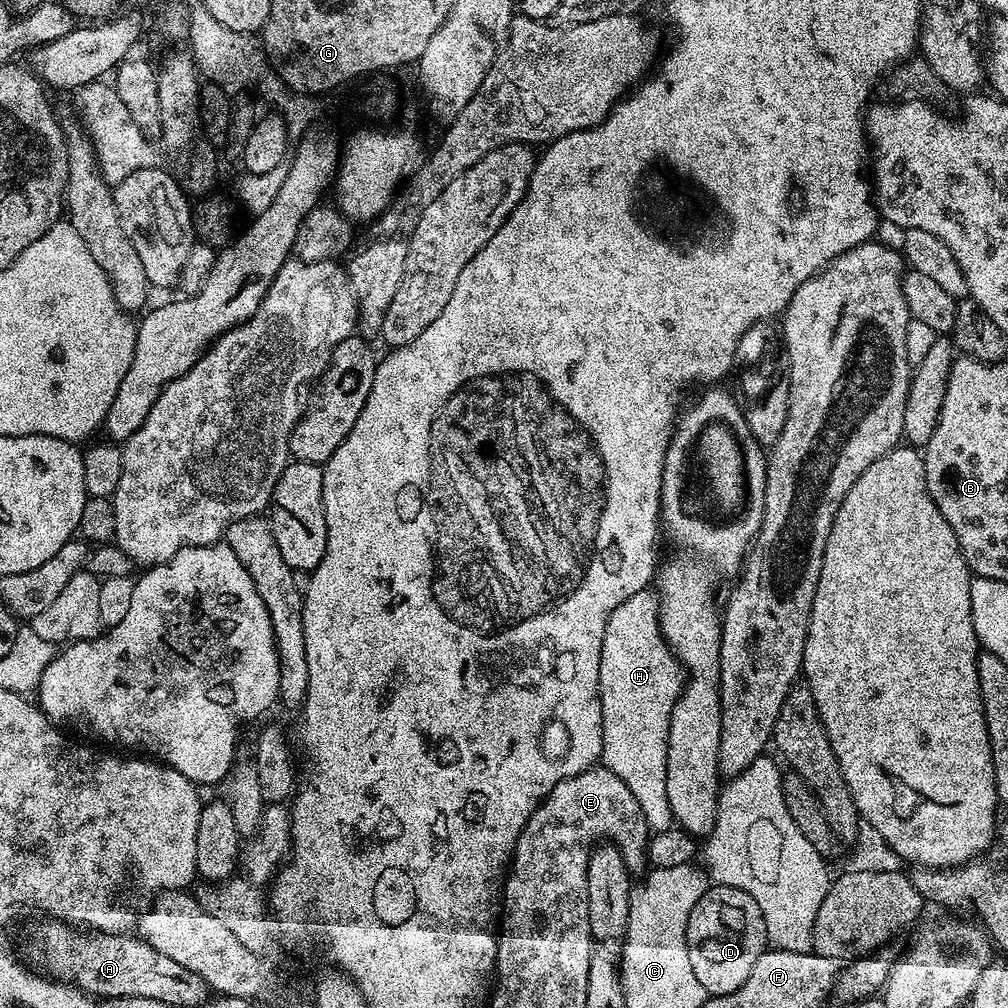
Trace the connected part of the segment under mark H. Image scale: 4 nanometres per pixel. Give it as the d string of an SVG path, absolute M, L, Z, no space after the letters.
M643 588L638 594L630 594L606 622L606 634L602 638L602 658L598 666L598 686L602 706L602 750L600 760L622 782L626 782L630 794L638 798L642 814L653 833L673 827L670 802L666 798L666 754L670 718L678 698L684 692L686 673L680 659L664 640L660 629L660 598L655 591Z

